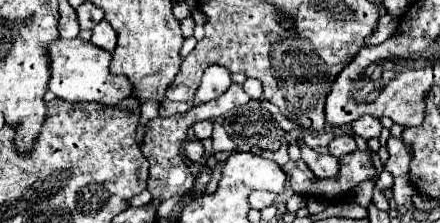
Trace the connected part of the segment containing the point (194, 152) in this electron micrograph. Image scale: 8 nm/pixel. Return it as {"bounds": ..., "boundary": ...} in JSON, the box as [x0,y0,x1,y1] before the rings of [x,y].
{"bounds":[185,139,205,161],"boundary":[[[199,139],[189,141],[189,143],[185,145],[185,155],[187,155],[191,161],[201,161],[203,155],[205,155],[205,149],[203,149],[201,141],[199,141]]]}

